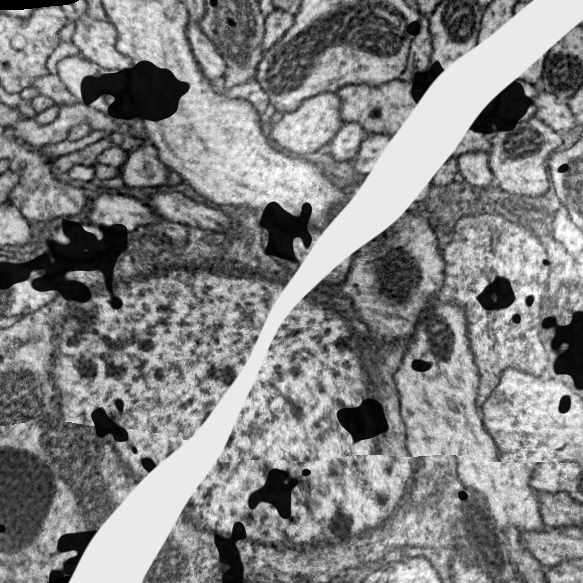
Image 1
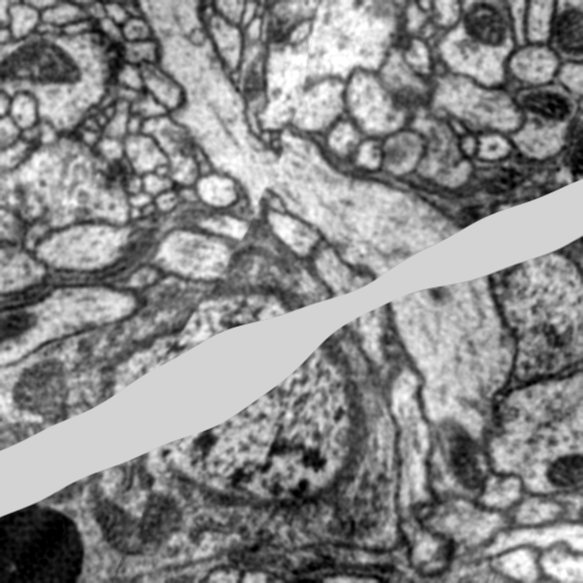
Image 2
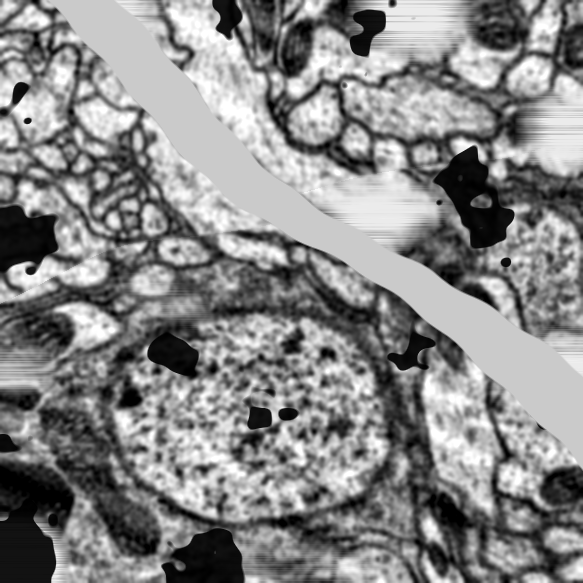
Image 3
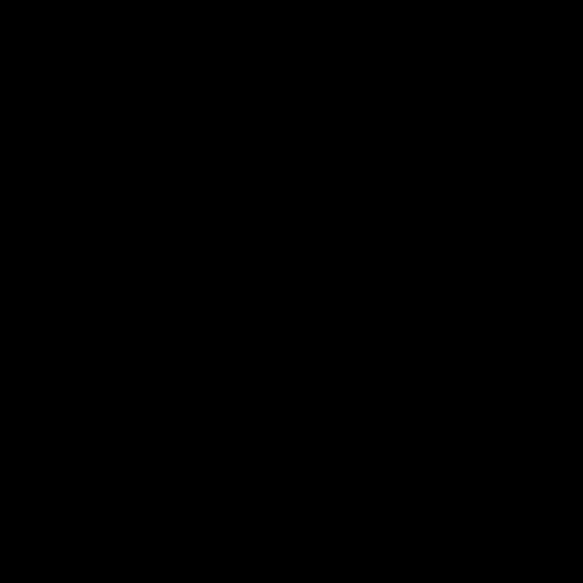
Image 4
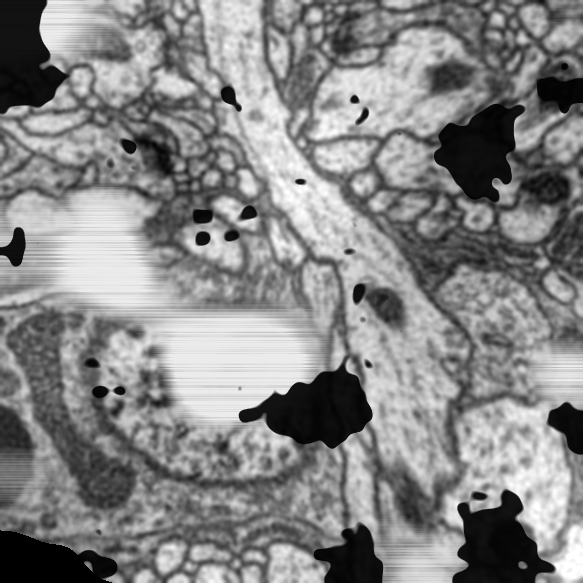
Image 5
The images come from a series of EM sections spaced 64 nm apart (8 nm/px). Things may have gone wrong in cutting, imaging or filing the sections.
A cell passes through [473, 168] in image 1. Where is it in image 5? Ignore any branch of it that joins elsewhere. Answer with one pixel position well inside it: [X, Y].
[479, 216]

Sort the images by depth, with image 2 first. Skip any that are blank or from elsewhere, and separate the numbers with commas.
2, 5, 3, 1

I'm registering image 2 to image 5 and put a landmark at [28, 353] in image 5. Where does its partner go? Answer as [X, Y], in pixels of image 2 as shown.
[39, 407]

